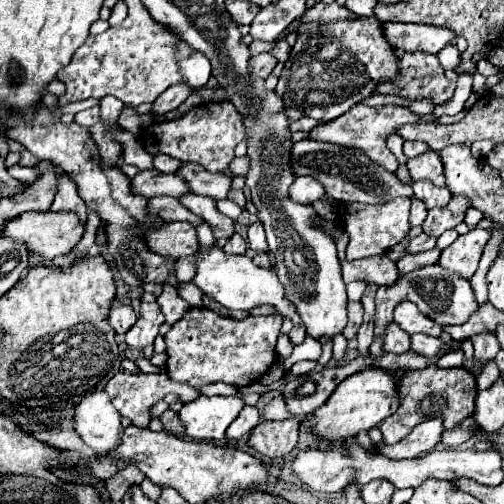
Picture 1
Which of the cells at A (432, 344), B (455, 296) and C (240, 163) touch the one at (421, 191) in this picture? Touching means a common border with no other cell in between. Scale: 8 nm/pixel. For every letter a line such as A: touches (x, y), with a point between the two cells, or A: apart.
A: apart
B: apart
C: apart

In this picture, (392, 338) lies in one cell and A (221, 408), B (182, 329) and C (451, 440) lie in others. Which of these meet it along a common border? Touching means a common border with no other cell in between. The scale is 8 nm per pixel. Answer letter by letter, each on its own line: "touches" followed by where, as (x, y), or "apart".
A: apart
B: apart
C: apart

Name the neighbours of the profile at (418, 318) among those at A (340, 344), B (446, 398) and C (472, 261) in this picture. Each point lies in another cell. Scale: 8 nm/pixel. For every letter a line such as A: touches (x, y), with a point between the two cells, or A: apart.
A: apart
B: apart
C: apart

